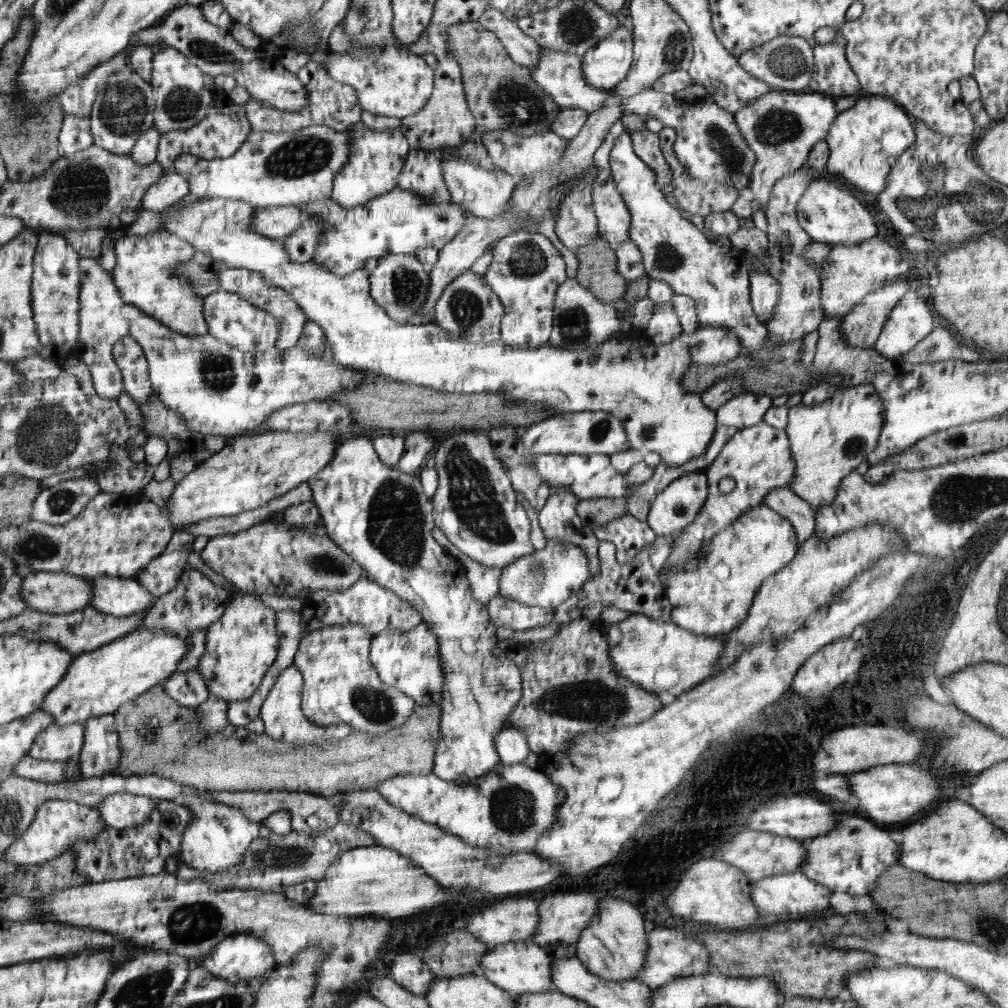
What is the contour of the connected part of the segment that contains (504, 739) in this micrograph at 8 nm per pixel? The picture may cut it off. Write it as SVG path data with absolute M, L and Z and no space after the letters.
M506 726L496 735L496 752L499 753L501 764L524 764L530 751L528 740L520 728Z

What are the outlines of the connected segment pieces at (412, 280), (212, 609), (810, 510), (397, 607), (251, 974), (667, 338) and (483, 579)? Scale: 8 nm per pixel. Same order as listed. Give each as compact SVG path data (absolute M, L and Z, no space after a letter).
M413 254L386 255L378 260L375 270L370 274L371 295L380 307L385 308L392 319L400 322L421 324L422 318L418 316L420 307L431 290L430 274Z
M188 566L183 570L183 574L171 592L158 597L155 606L146 612L138 628L172 630L180 635L196 628L207 629L224 614L230 597L232 596L227 595L224 589L212 583L202 572Z
M788 486L774 488L767 493L763 505L774 509L780 515L787 517L794 525L798 546L815 533L816 508L804 503Z
M364 576L354 586L341 591L322 589L305 598L301 608L300 635L306 637L306 633L316 629L328 627L328 625L346 625L346 623L358 623L366 626L372 632L372 638L391 628L400 631L408 631L418 623L424 623L420 612L410 606L410 602L402 600L396 592L384 588L376 581Z
M240 934L219 943L201 966L214 979L248 983L268 974L276 964L272 946L250 934Z
M671 301L654 304L652 318L645 329L655 345L668 343L683 336L682 326Z
M435 526L432 536L434 536L452 556L460 560L466 572L468 583L470 583L472 597L478 599L478 601L482 601L484 606L487 606L488 601L499 592L502 569L500 567L486 567L486 565L480 561L476 561L472 559L471 556L466 555L464 551L460 551L460 548L456 547L456 544L452 543L451 540L448 540L448 537L444 535L444 531L438 526Z

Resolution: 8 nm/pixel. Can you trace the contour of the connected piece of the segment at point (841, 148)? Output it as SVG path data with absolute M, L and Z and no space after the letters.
M864 94L848 110L839 112L828 129L825 140L830 149L828 170L877 195L886 187L890 169L914 139L916 134L909 113L890 98Z

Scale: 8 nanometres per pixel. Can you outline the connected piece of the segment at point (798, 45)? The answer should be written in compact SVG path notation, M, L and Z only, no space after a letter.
M780 35L738 57L740 66L754 78L766 82L774 91L798 91L808 86L815 74L812 45L801 36Z

